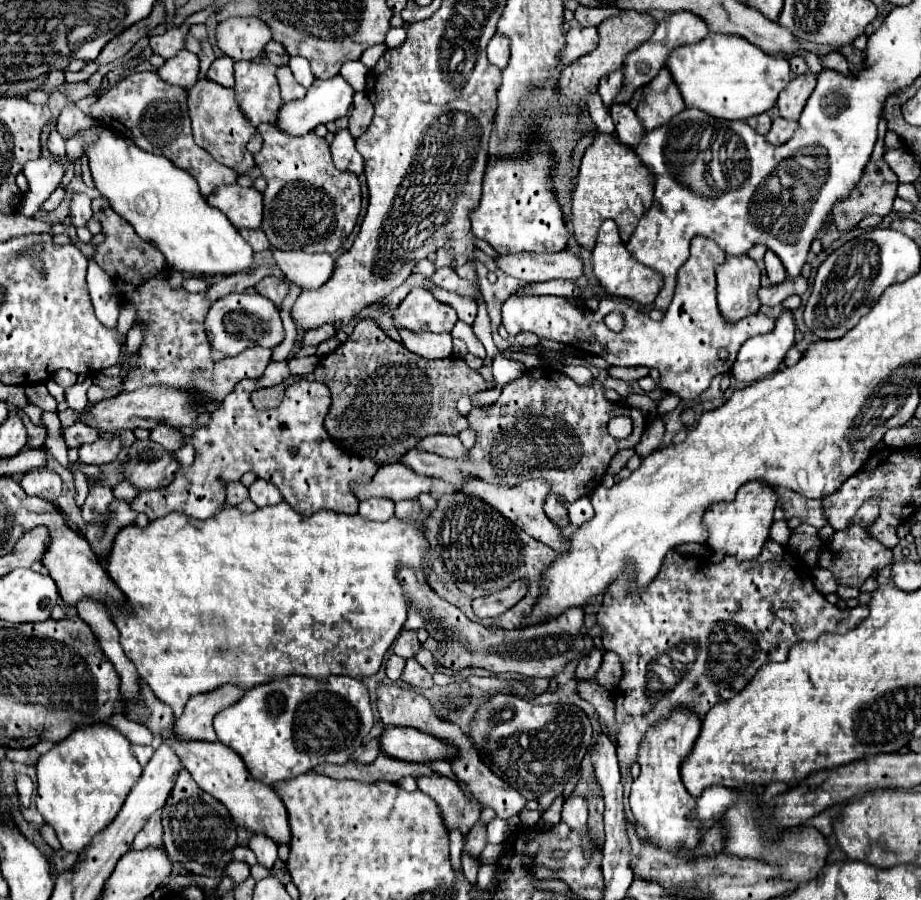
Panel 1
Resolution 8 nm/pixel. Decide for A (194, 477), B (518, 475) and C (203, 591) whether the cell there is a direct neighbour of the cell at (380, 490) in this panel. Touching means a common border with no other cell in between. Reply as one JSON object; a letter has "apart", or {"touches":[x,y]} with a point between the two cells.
{"A":{"touches":[363,484]},"B":{"touches":[415,471]},"C":{"touches":[422,493]}}

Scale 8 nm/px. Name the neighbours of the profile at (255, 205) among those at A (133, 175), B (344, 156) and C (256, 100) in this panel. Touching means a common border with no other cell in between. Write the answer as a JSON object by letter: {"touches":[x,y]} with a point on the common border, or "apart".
{"A":{"touches":[222,213]},"B":"apart","C":"apart"}

